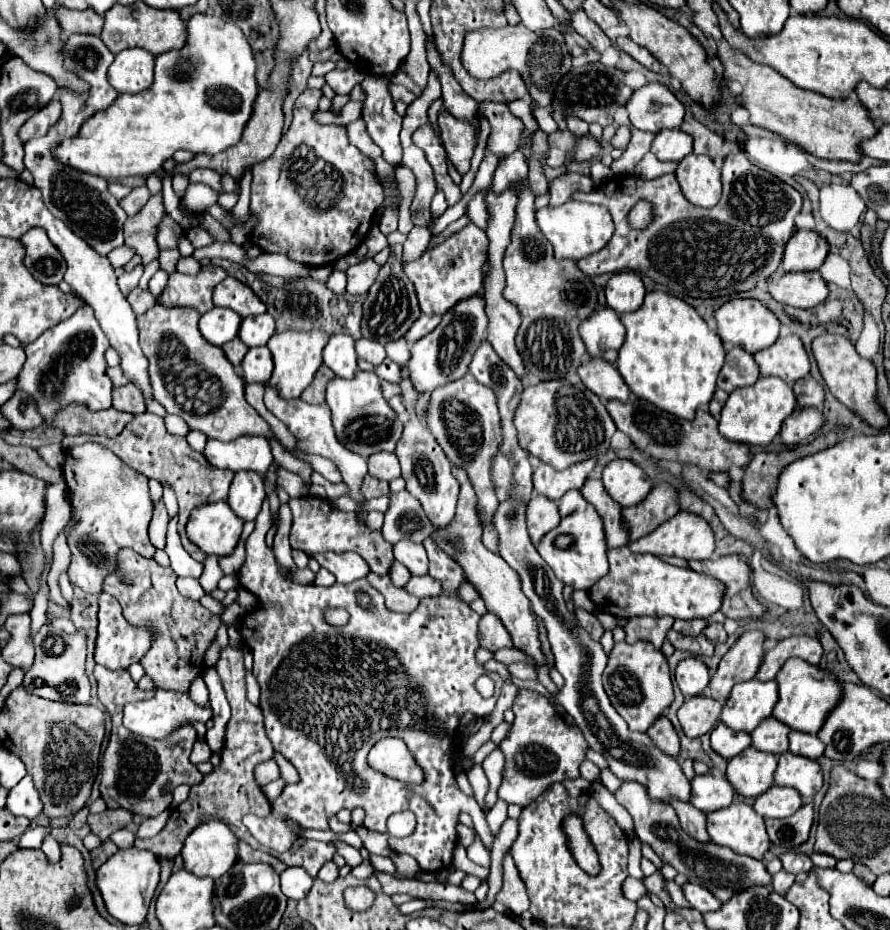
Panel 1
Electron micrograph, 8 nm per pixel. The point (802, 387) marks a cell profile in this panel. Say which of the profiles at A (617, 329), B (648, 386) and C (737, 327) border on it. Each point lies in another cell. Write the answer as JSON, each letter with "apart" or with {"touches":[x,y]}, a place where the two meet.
{"A":"apart","B":"apart","C":"apart"}

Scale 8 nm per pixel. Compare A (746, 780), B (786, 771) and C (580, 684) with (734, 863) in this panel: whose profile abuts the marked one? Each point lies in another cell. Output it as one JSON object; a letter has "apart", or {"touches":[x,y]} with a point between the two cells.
{"A":"apart","B":"apart","C":{"touches":[646,791]}}

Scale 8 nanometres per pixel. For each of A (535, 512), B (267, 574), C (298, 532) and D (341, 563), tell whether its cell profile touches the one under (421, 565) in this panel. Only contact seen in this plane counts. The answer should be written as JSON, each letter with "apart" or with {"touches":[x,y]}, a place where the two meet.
{"A":"apart","B":{"touches":[427,557]},"C":{"touches":[392,553]},"D":"apart"}

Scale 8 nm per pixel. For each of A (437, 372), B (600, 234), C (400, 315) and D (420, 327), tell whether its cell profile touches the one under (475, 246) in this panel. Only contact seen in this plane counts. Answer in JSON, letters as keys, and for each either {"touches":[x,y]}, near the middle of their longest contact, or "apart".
{"A":{"touches":[458,303]},"B":"apart","C":{"touches":[414,288]},"D":{"touches":[431,314]}}

